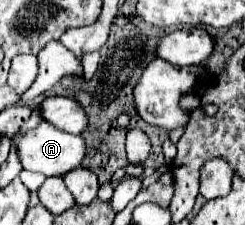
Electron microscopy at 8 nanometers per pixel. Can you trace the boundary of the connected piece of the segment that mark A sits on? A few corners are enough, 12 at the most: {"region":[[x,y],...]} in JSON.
{"region":[[47,121],[19,137],[23,169],[47,177],[77,169],[81,135]]}

